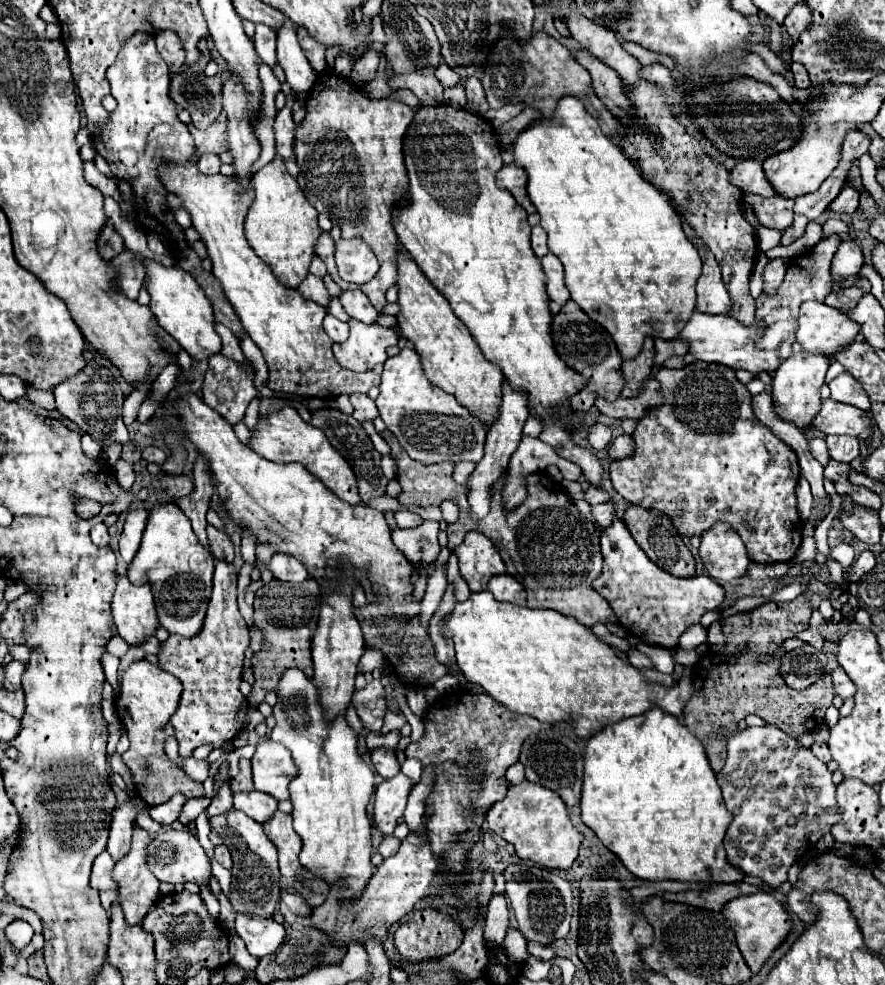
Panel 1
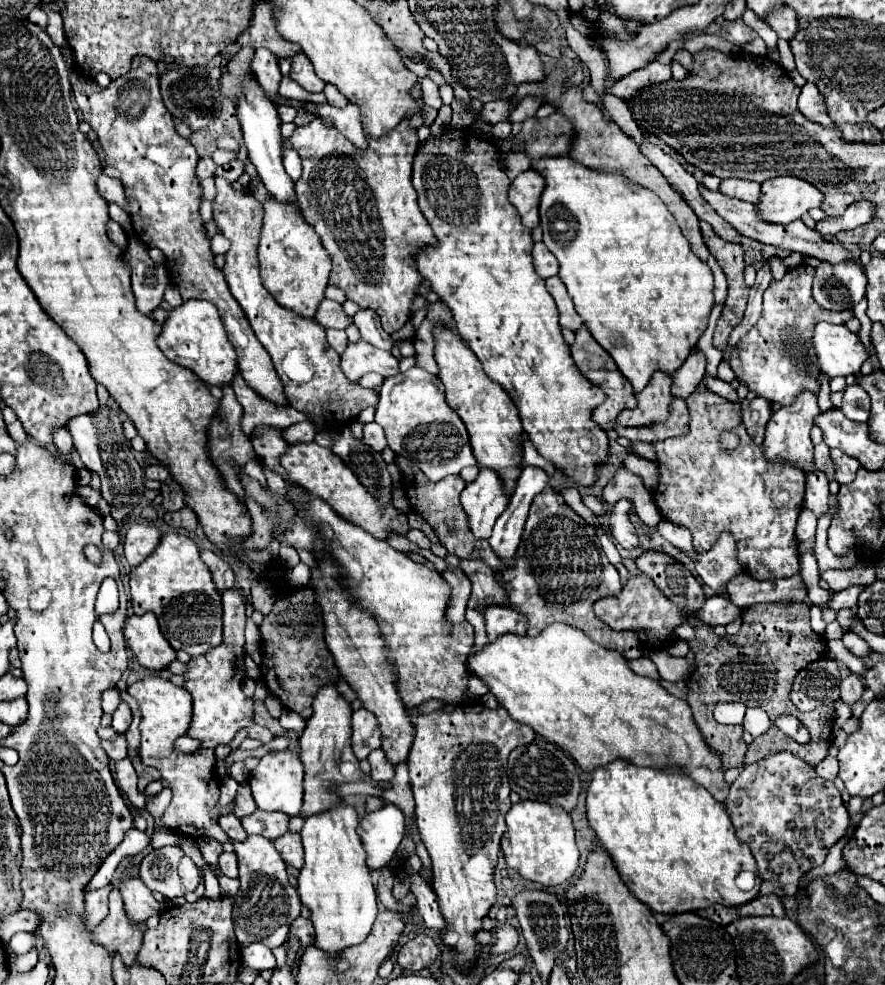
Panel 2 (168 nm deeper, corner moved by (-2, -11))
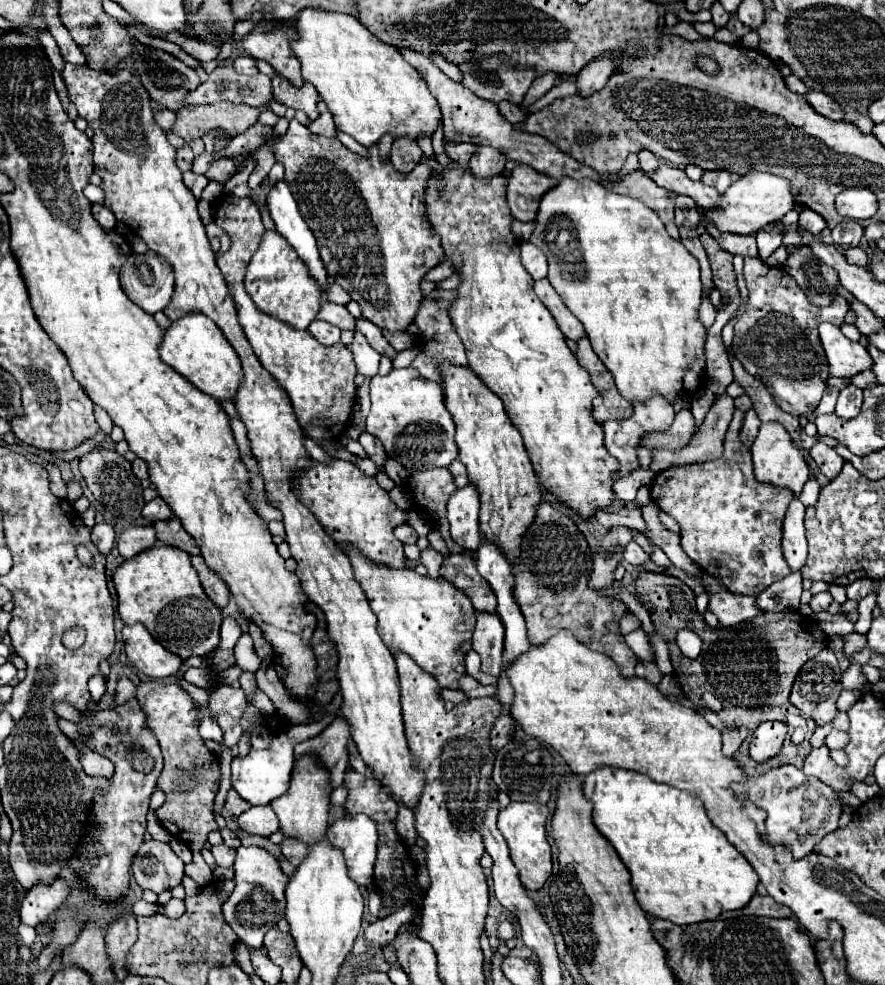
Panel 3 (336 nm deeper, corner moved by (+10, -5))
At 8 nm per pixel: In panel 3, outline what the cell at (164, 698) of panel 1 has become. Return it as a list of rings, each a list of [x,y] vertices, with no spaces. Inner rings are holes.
[[[157,681],[141,683],[135,693],[143,713],[147,715],[149,727],[159,739],[165,767],[163,767],[163,783],[157,787],[165,793],[165,803],[157,809],[157,817],[161,825],[179,841],[187,843],[193,851],[193,863],[185,865],[185,875],[193,877],[199,885],[207,885],[213,879],[209,865],[201,857],[201,849],[207,841],[207,833],[217,829],[213,817],[213,799],[219,791],[221,771],[219,771],[219,757],[205,747],[197,727],[199,727],[199,711],[189,697],[177,683],[165,685]]]

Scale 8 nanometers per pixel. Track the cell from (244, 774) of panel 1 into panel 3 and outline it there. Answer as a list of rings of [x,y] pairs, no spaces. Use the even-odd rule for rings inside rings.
[[[231,789],[229,795],[227,795],[227,803],[225,803],[225,807],[223,807],[223,817],[225,817],[227,827],[229,827],[231,831],[239,831],[237,817],[239,817],[241,813],[245,813],[247,809],[251,809],[251,805],[249,805],[245,799],[241,799],[239,793],[233,793],[233,789]]]

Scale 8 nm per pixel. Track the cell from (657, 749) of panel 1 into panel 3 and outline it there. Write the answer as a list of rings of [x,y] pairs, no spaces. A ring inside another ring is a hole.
[[[601,767],[585,775],[585,797],[593,803],[595,827],[609,839],[631,873],[631,885],[641,909],[653,917],[667,919],[679,927],[713,921],[723,911],[745,907],[757,891],[759,875],[751,863],[727,841],[727,837],[707,821],[705,807],[695,795],[665,783],[655,783],[647,775],[617,767]]]

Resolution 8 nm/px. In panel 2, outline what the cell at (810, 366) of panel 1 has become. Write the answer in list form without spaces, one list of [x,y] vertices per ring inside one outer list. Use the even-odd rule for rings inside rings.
[[[801,391],[791,405],[783,405],[781,409],[775,409],[765,431],[765,457],[775,459],[787,459],[793,461],[795,467],[807,471],[813,471],[813,443],[809,437],[811,427],[815,425],[815,419],[821,415],[821,409],[817,405],[817,393],[813,391]]]

